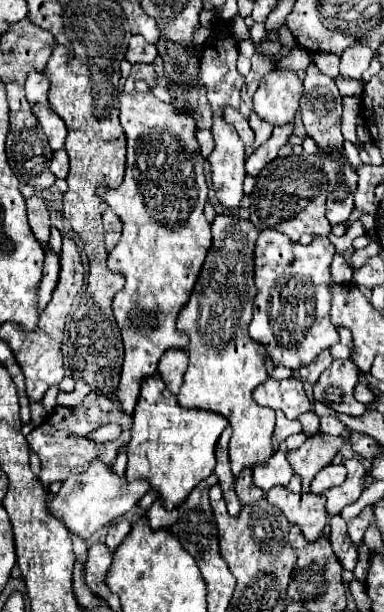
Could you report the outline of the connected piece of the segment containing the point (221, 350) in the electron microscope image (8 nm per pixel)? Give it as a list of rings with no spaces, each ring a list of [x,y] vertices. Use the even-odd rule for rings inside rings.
[[[217,215],[211,231],[211,251],[189,303],[177,319],[177,329],[189,335],[189,367],[185,371],[177,401],[183,409],[203,409],[219,413],[227,419],[233,429],[229,441],[231,471],[239,477],[243,469],[261,465],[273,455],[271,435],[275,411],[259,407],[251,397],[253,389],[269,377],[263,365],[265,351],[247,335],[247,327],[253,317],[253,249],[259,231],[249,221],[229,215]]]

